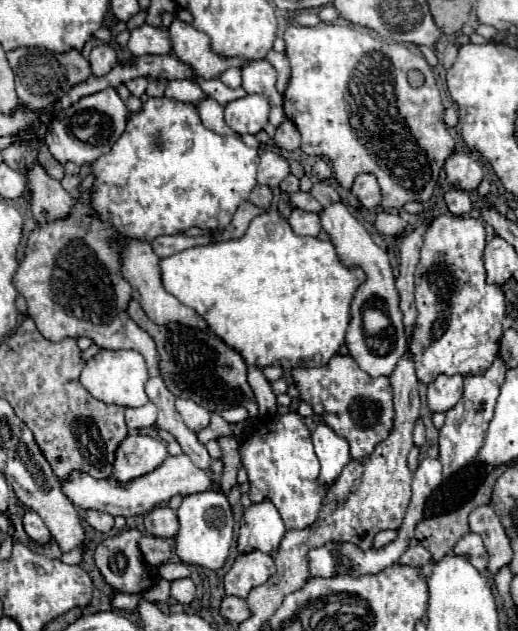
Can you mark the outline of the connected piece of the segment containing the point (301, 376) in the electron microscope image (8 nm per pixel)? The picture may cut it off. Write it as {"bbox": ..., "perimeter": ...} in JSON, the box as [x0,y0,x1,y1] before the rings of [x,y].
{"bbox":[292,355,394,459],"perimeter":[[[334,355],[328,365],[312,369],[294,369],[292,377],[300,391],[300,397],[312,405],[314,413],[322,417],[338,435],[346,437],[350,443],[352,459],[362,459],[372,453],[374,445],[388,437],[394,409],[392,409],[392,389],[388,377],[372,379],[364,373],[350,355]]]}

